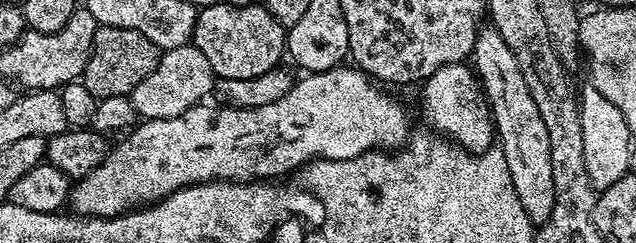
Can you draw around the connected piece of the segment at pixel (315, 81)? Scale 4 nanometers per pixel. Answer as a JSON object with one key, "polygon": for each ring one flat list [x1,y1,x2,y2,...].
{"polygon":[[342,64,333,70,306,73,301,77,305,78,298,77,293,87,271,104,200,104,170,119,151,119,134,125,120,139,122,142,110,149,97,168,72,183,68,200,72,213,87,218,114,218,152,206,154,202,161,202,167,196,188,186,197,186,200,182,277,180,280,174,300,171,306,162,315,158,345,160,370,152,393,152,409,141,409,114,404,104,396,102,385,91,388,89,382,88,363,71]]}

